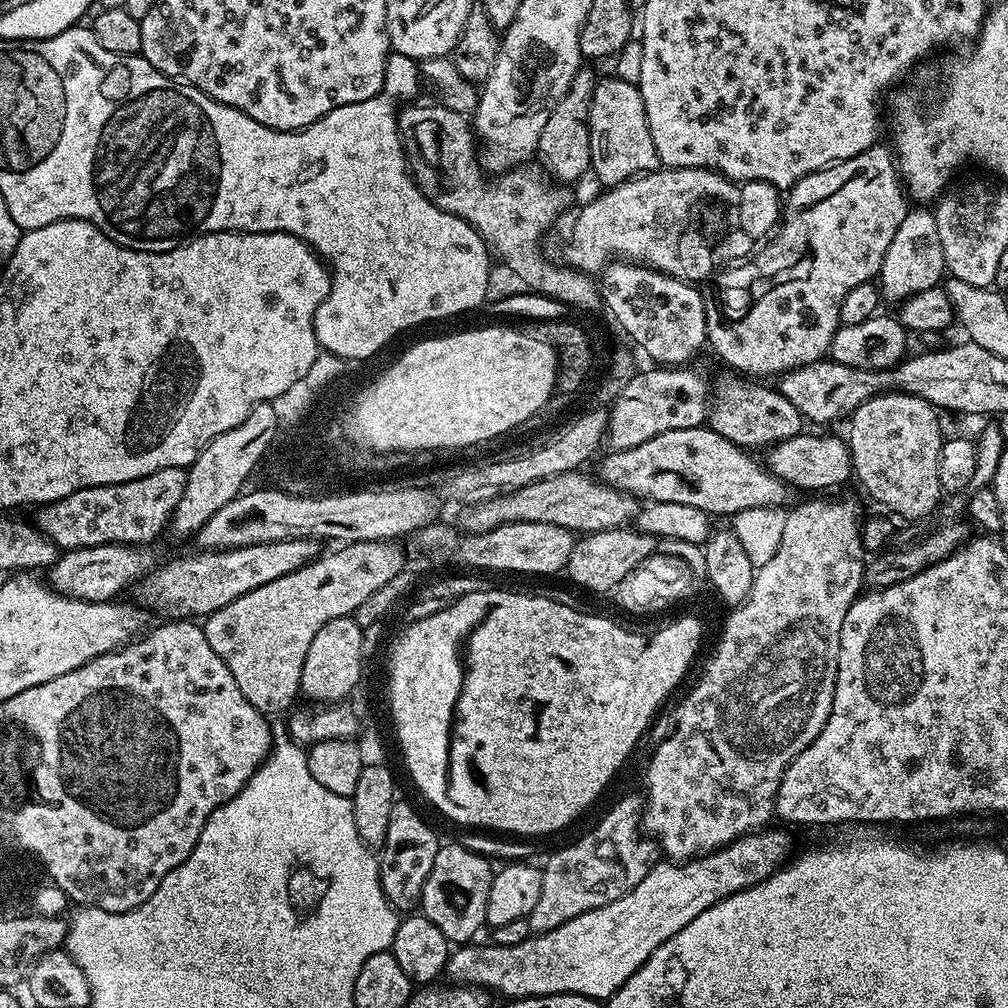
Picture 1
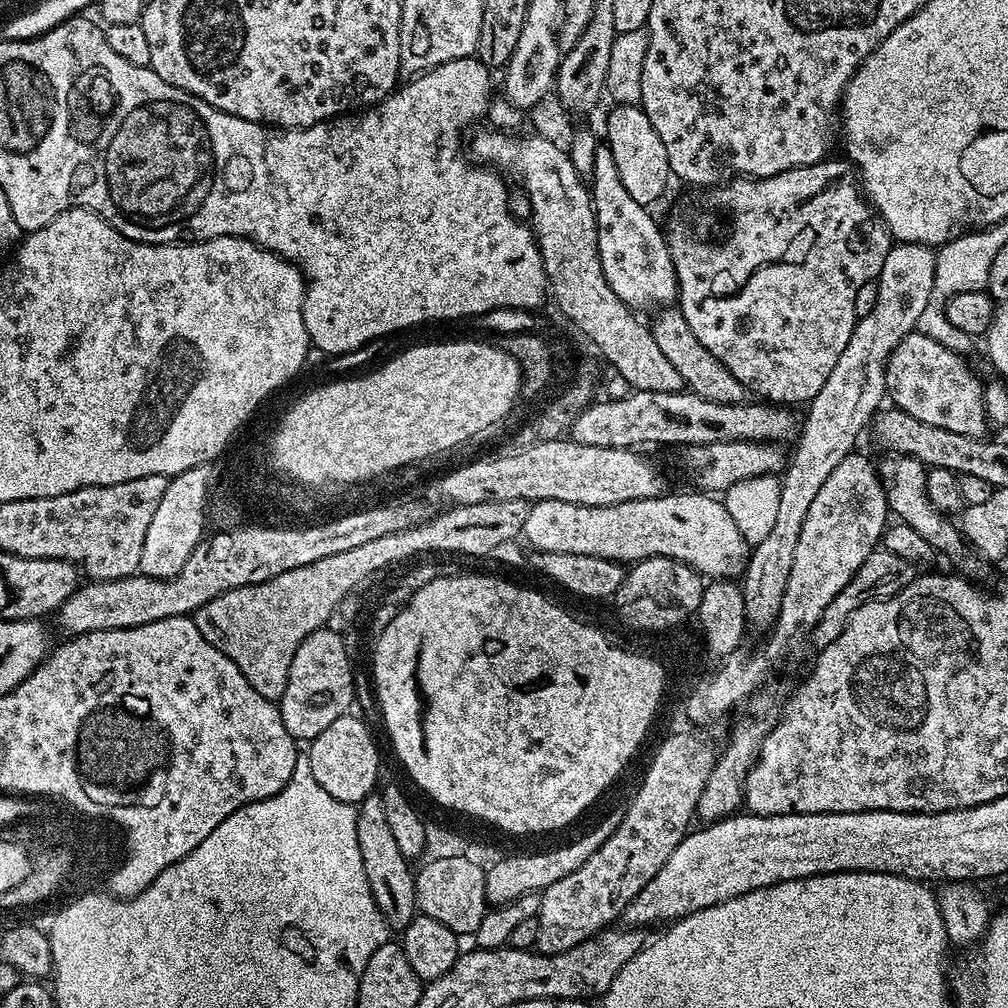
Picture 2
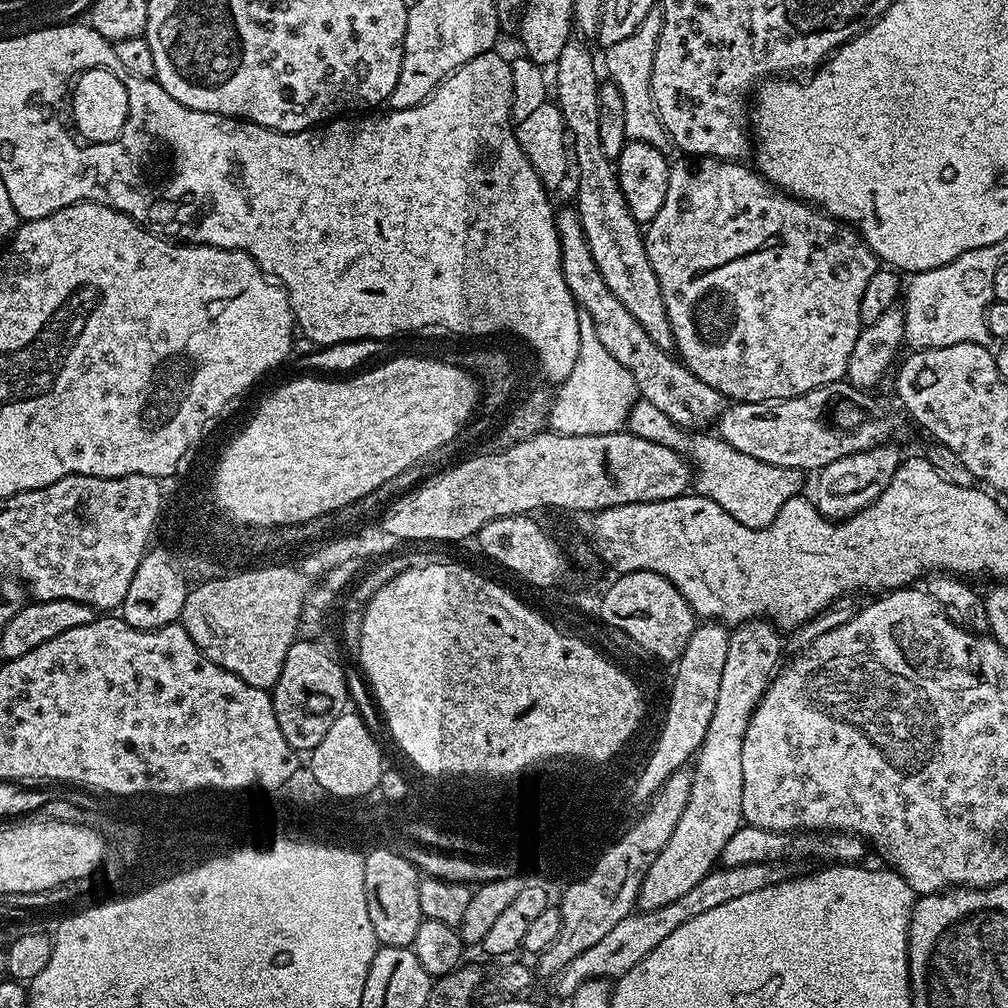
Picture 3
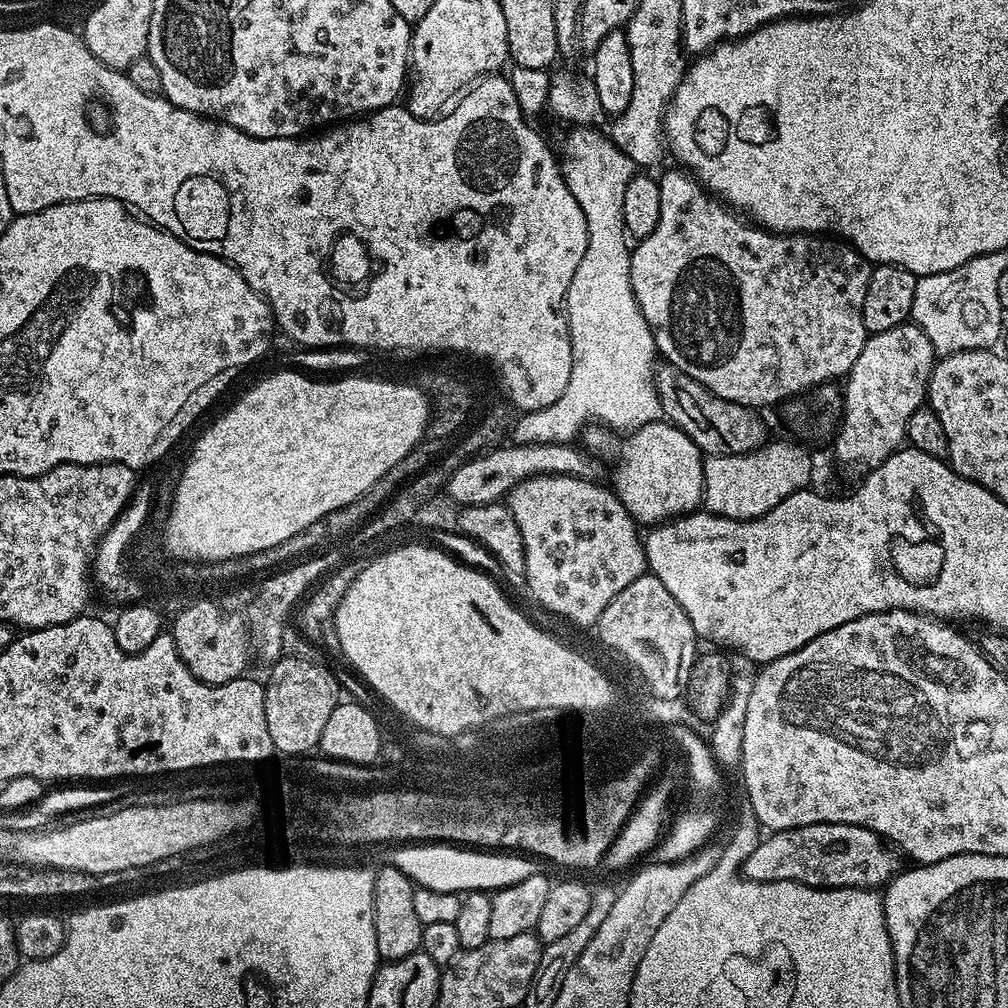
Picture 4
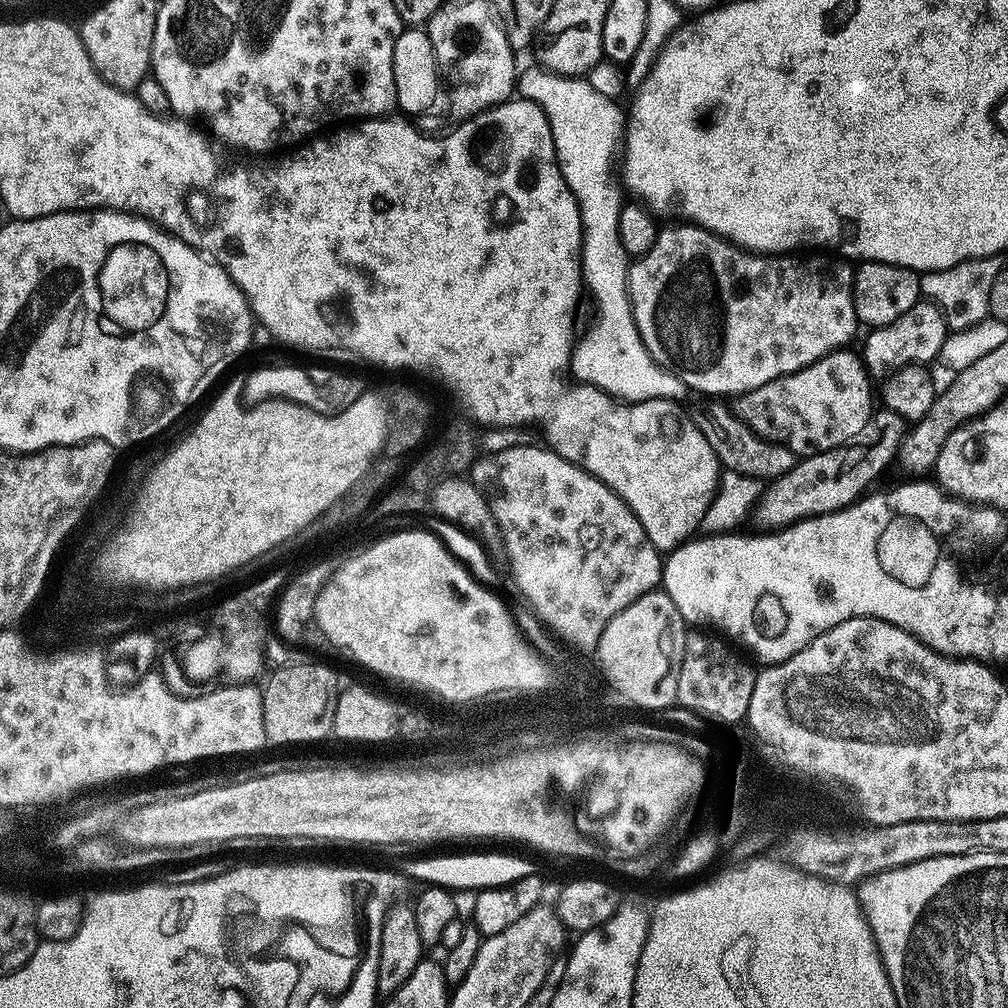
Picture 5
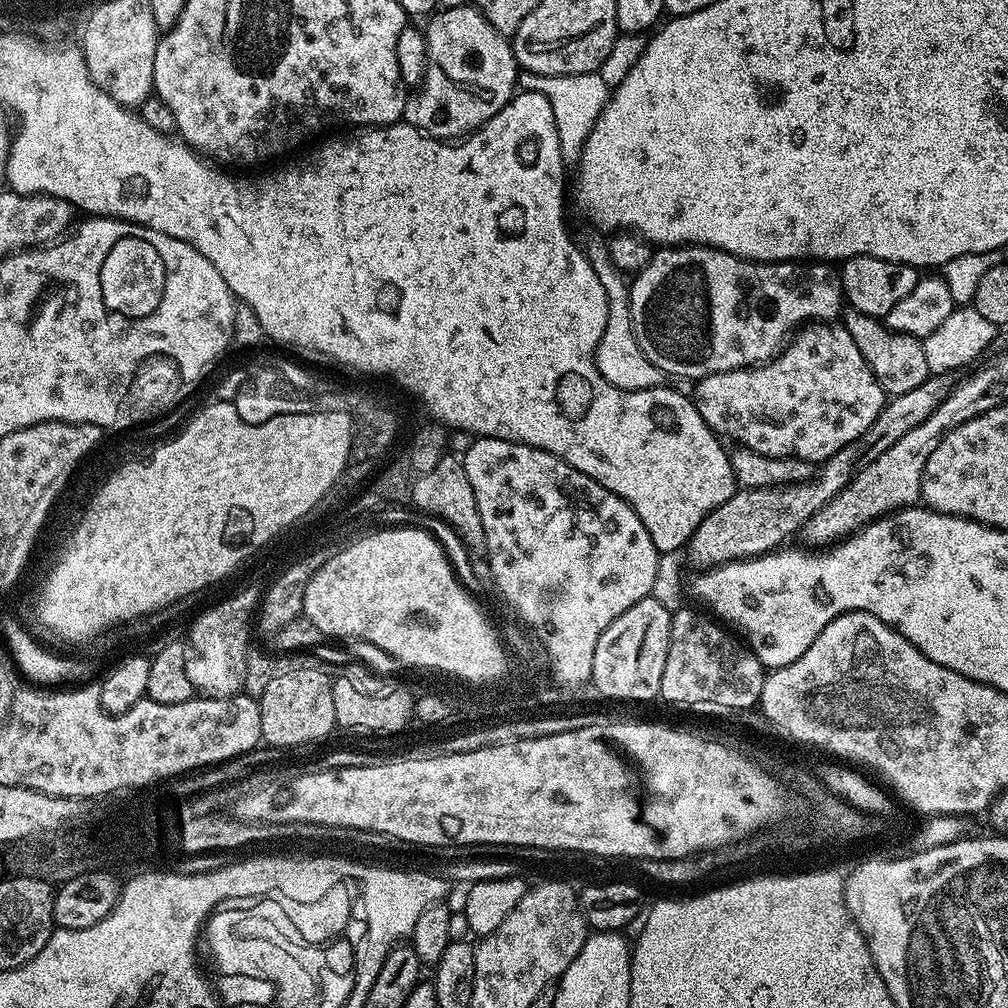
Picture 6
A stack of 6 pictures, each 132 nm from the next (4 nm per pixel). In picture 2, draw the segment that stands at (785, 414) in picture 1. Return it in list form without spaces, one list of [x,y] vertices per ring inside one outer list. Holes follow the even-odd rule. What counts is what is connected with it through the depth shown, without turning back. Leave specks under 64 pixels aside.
[[[665,306],[655,313],[656,316],[650,320],[650,327],[654,334],[654,342],[658,342],[658,347],[662,354],[666,354],[666,359],[674,365],[674,370],[682,374],[687,391],[698,394],[710,402],[719,404],[743,404],[746,400],[746,389],[698,338],[694,338],[694,330],[690,330],[684,315],[680,313],[679,307]]]

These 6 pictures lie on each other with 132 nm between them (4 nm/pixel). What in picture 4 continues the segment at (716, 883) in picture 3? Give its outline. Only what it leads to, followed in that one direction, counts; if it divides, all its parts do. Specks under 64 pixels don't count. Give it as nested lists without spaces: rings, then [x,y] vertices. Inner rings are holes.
[[[811,824],[765,835],[746,858],[745,880],[794,882],[811,888],[871,888],[887,885],[896,875],[897,853],[876,833],[849,824]]]

